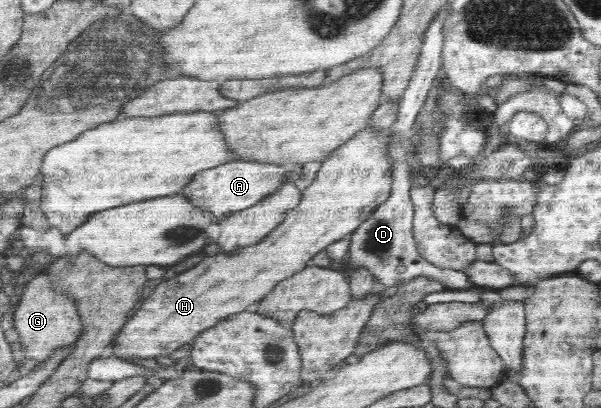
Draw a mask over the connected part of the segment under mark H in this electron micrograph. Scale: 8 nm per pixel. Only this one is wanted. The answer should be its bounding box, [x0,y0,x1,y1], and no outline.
[108,126,392,363]

